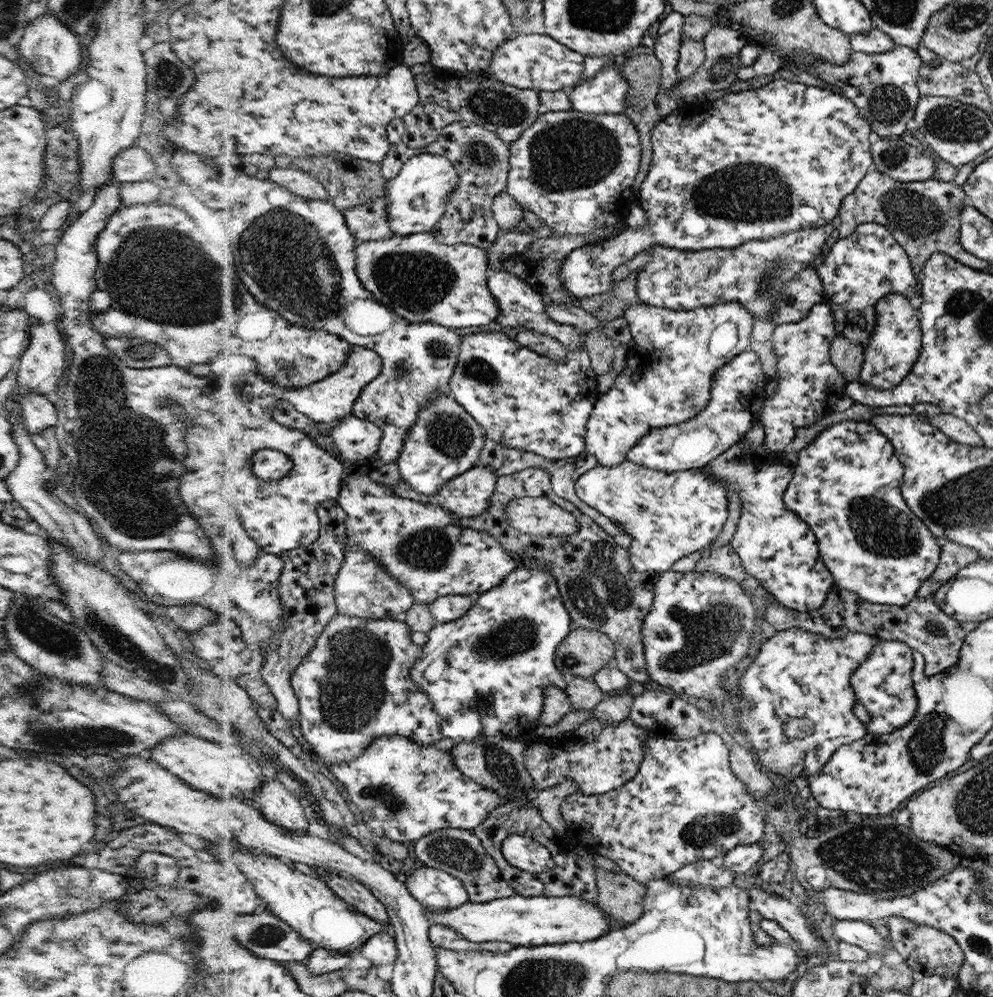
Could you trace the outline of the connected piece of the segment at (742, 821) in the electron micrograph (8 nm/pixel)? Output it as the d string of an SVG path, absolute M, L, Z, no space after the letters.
M700 733L698 736L688 740L663 739L650 736L645 744L645 758L641 762L637 777L630 783L620 786L618 789L612 790L605 794L584 795L582 793L568 794L564 797L560 805L564 822L567 824L567 830L574 834L574 838L582 844L588 853L601 854L602 856L614 860L616 864L631 877L637 879L638 882L646 883L653 881L655 878L662 878L673 873L683 866L689 865L691 862L698 860L719 860L729 850L736 849L742 844L752 844L758 842L764 837L764 814L762 810L756 806L754 798L746 791L746 786L733 773L732 764L729 762L730 748L725 743L721 735L716 733Z

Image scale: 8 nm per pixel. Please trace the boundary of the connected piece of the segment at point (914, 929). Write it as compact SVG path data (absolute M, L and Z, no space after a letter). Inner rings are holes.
M901 916L888 917L886 925L888 925L888 931L890 931L892 947L901 954L903 960L914 971L922 972L925 976L931 974L952 976L958 974L964 964L965 953L953 935L946 934L938 928L918 925L914 921L910 921L910 918L902 918Z

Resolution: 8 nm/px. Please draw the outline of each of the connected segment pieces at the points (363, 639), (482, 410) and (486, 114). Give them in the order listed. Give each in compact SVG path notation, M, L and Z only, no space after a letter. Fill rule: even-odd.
M341 612L333 618L333 621L327 626L324 634L318 642L318 648L314 650L310 658L306 658L306 662L298 668L294 674L293 686L301 698L302 716L301 716L301 732L304 734L307 741L314 748L314 751L319 756L319 760L325 762L326 765L337 765L338 763L347 763L357 759L362 753L365 753L377 738L382 738L390 735L402 735L412 737L421 745L438 744L445 737L442 716L438 714L438 710L434 708L432 697L422 692L418 688L418 684L414 682L413 667L422 659L424 655L424 647L418 646L414 642L413 630L407 622L400 622L397 619L371 619L362 618L359 616L350 616Z
M470 333L463 337L461 357L451 390L458 402L477 419L488 439L508 448L537 454L546 460L558 461L577 457L586 450L588 422L600 397L598 376L584 344L579 346L579 350L570 350L565 362L558 362L522 346L512 333Z
M434 67L430 72L417 74L416 77L421 101L410 115L403 118L403 139L412 148L422 150L436 142L447 126L460 121L486 127L511 144L541 115L541 100L537 91L504 84L486 72L449 72Z

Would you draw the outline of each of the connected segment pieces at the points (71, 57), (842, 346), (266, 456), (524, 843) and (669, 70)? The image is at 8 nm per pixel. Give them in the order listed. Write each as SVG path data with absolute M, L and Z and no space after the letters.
M51 12L43 14L38 18L31 18L26 25L24 38L20 42L20 52L22 56L30 62L30 66L42 74L56 78L57 82L66 80L78 72L82 53L80 53L81 37L72 32L65 24L62 24Z
M837 335L830 347L830 356L832 364L843 374L848 383L861 376L865 360L864 346L861 344Z
M264 449L255 455L255 473L267 481L281 481L296 466L294 459L281 450Z
M510 835L502 841L501 851L501 863L509 872L520 869L538 874L557 865L553 853L532 837Z
M672 11L662 19L654 32L655 49L653 54L663 64L660 91L673 91L677 89L677 82L680 81L680 76L677 74L677 64L681 57L681 36L684 26L685 16Z

